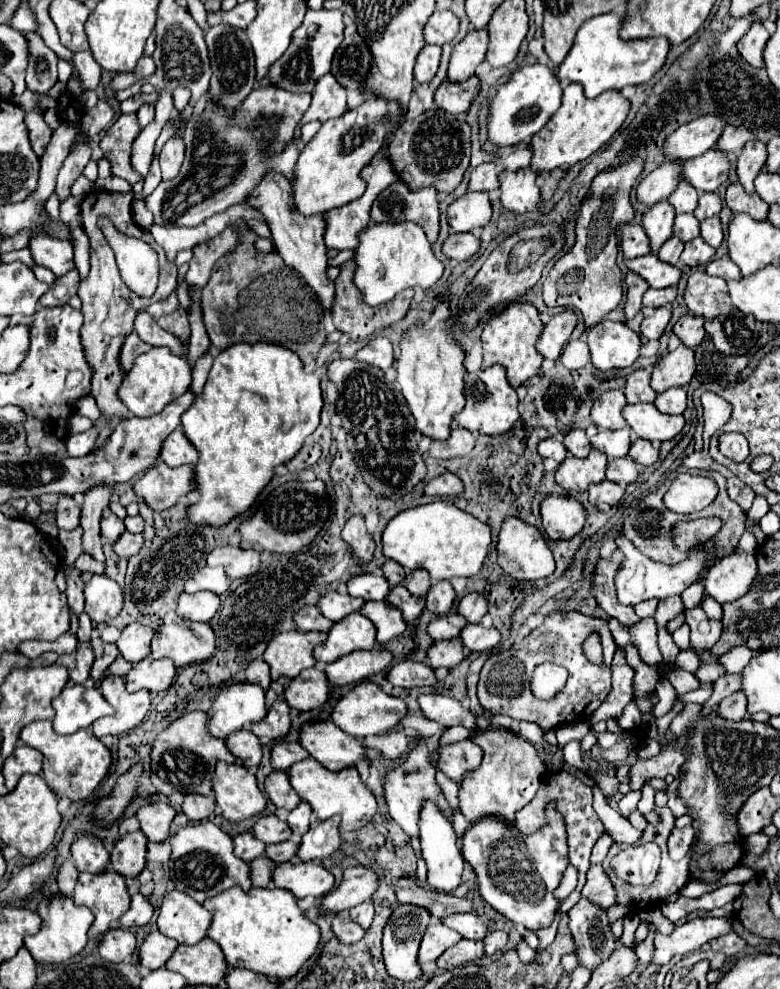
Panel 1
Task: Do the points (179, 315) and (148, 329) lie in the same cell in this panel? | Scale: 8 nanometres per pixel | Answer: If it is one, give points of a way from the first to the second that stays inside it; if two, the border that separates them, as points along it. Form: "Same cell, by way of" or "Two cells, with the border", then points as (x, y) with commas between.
Two cells, with the border (157, 320), (157, 323), (163, 329), (176, 335), (184, 342), (186, 350)

